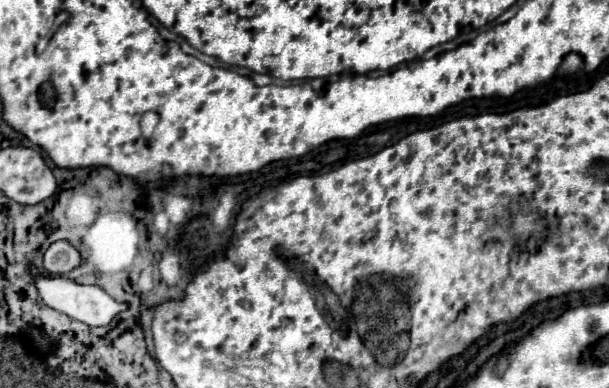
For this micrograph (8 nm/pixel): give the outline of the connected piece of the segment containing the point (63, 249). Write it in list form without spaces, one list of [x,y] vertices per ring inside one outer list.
[[[58,240],[44,252],[44,270],[52,276],[66,274],[78,268],[80,264],[82,264],[82,256],[68,240]]]

